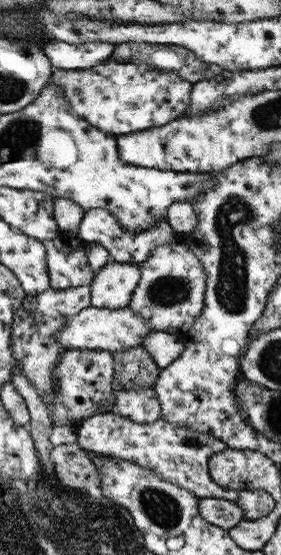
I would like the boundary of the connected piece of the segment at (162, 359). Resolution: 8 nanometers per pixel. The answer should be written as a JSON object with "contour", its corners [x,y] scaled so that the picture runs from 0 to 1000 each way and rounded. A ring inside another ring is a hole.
{"contour":[[[580,596],[527,600],[509,625],[541,640],[541,645],[573,665],[612,656],[655,632],[655,618],[637,604]]]}

